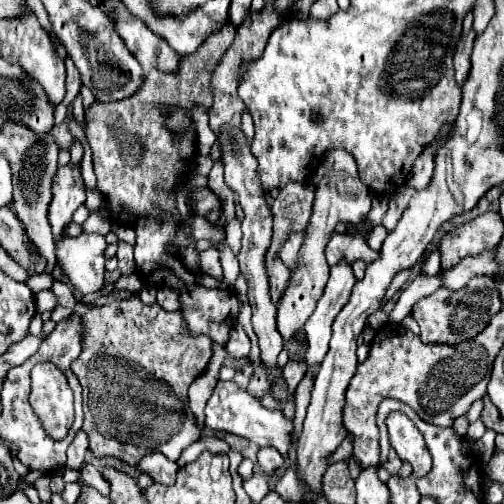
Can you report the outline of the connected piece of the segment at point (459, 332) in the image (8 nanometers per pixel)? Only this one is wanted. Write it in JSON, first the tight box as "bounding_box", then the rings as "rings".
{"bounding_box":[412,275,500,345],"rings":[[[476,275],[464,289],[450,291],[450,289],[438,289],[436,293],[422,297],[412,307],[412,317],[420,325],[420,339],[424,343],[448,343],[456,345],[460,341],[468,341],[488,325],[488,317],[492,313],[500,311],[500,297],[498,297],[498,283],[492,277]]]}

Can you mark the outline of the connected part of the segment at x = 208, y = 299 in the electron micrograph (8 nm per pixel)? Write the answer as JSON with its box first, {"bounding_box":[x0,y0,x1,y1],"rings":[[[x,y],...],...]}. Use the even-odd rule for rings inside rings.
{"bounding_box":[180,285,240,345],"rings":[[[188,285],[186,291],[180,289],[180,299],[182,299],[182,313],[184,313],[184,323],[190,333],[194,335],[208,335],[212,341],[226,345],[228,333],[236,323],[240,303],[236,301],[236,295],[228,293],[226,289],[206,289],[200,285]]]}

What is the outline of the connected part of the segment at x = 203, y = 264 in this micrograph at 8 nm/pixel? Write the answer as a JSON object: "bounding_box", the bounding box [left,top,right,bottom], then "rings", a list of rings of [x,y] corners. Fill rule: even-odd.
{"bounding_box":[198,247,222,281],"rings":[[[212,247],[212,249],[206,249],[198,255],[198,267],[202,273],[222,281],[222,265],[220,265],[220,259],[218,259],[218,251]]]}

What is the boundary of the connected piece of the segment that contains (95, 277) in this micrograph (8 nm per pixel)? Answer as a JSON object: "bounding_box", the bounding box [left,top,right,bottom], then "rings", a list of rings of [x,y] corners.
{"bounding_box":[56,235,106,295],"rings":[[[80,235],[76,239],[66,237],[56,245],[56,257],[74,289],[82,295],[102,291],[104,287],[104,251],[106,239],[102,235]]]}

